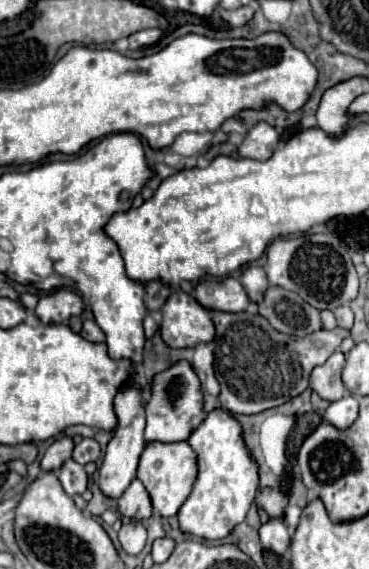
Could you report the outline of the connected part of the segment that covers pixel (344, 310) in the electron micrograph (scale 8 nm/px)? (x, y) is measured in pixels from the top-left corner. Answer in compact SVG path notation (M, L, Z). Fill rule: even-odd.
M345 304L345 306L339 306L333 310L335 312L335 318L337 318L337 324L341 328L351 328L353 326L353 312L351 308Z

